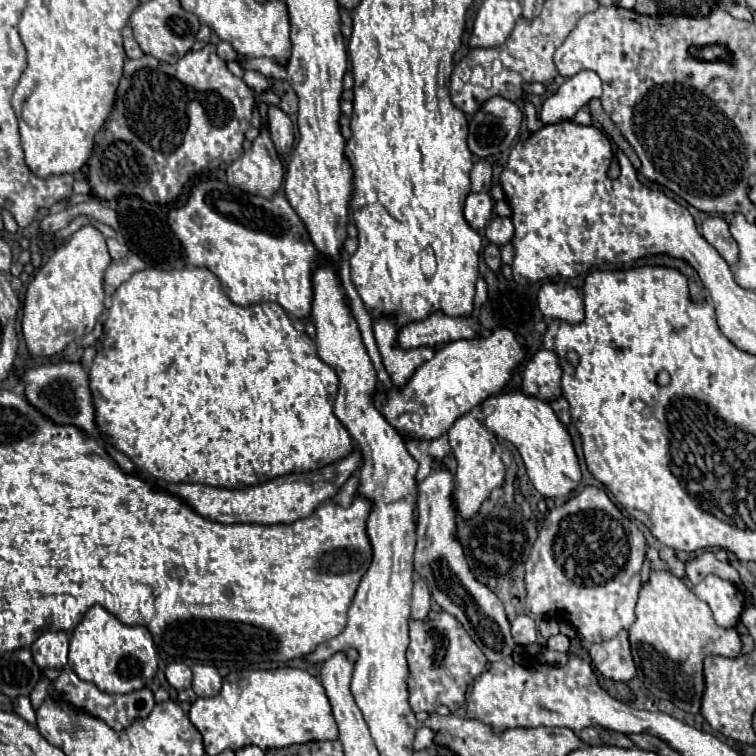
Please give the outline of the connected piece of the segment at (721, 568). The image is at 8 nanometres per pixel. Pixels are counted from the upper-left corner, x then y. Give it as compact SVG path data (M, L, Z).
M705 551L705 553L697 555L689 565L685 565L685 573L689 575L689 579L691 579L693 585L697 585L699 581L703 581L705 575L709 575L709 573L713 573L717 577L727 577L729 583L733 583L737 587L741 587L741 583L743 583L741 575L737 573L737 569L731 563L717 561L711 551Z

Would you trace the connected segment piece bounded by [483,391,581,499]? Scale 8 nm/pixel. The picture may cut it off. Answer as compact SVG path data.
M521 391L499 393L483 401L483 407L491 409L491 415L485 419L485 425L499 437L511 441L527 467L527 475L535 489L547 497L569 497L571 489L575 489L581 481L581 469L577 463L577 455L571 443L571 437L565 425L557 419L551 405L539 401L535 397L525 397Z

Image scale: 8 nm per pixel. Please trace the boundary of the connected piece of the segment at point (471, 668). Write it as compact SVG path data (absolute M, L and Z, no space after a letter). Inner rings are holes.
M433 613L425 619L427 627L411 627L411 643L407 647L407 689L409 705L417 711L435 711L439 705L447 705L451 713L465 705L465 695L471 681L487 667L487 657L471 641L465 629L449 613Z

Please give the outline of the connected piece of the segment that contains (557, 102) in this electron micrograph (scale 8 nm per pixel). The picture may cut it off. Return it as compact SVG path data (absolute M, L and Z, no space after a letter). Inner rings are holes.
M579 71L543 101L541 121L547 125L573 119L575 113L583 109L593 97L601 97L601 79L593 71Z

